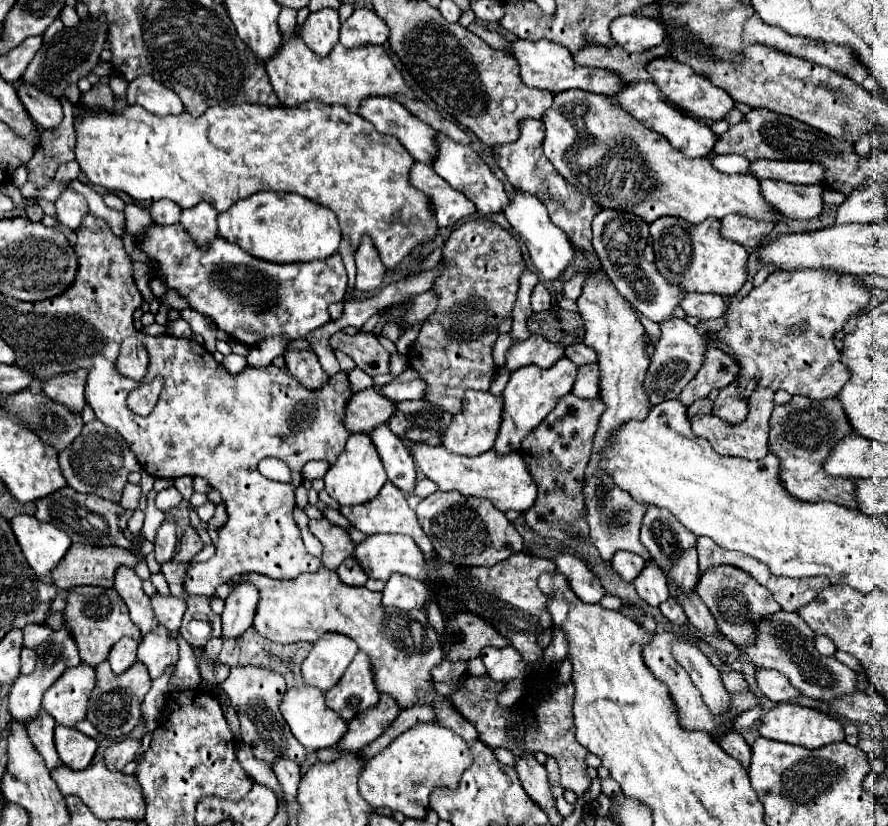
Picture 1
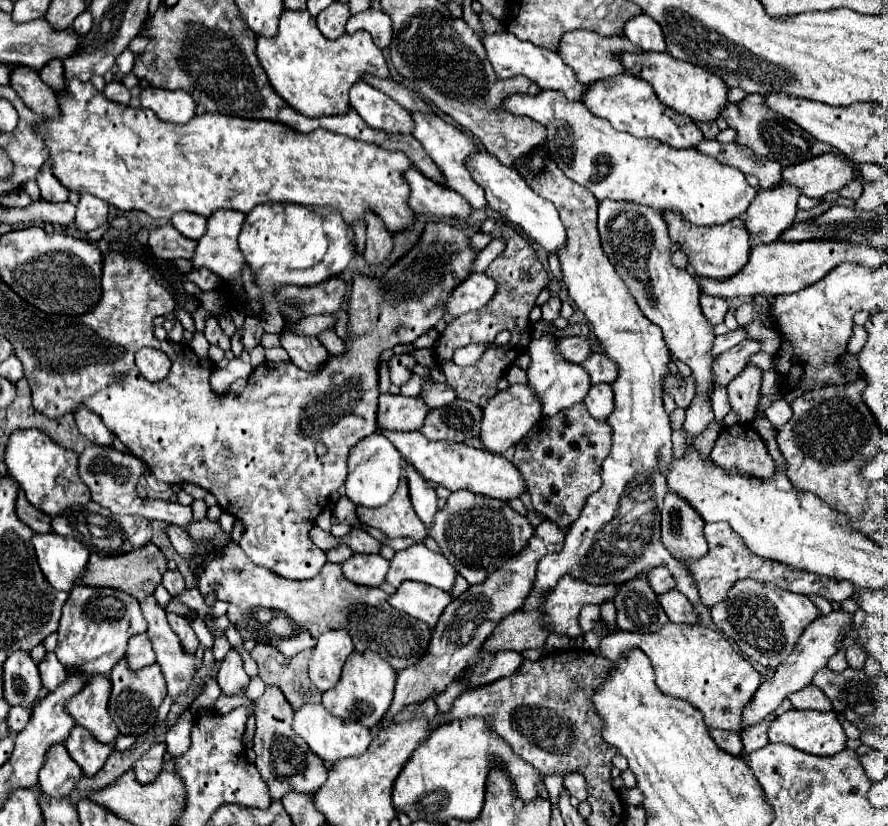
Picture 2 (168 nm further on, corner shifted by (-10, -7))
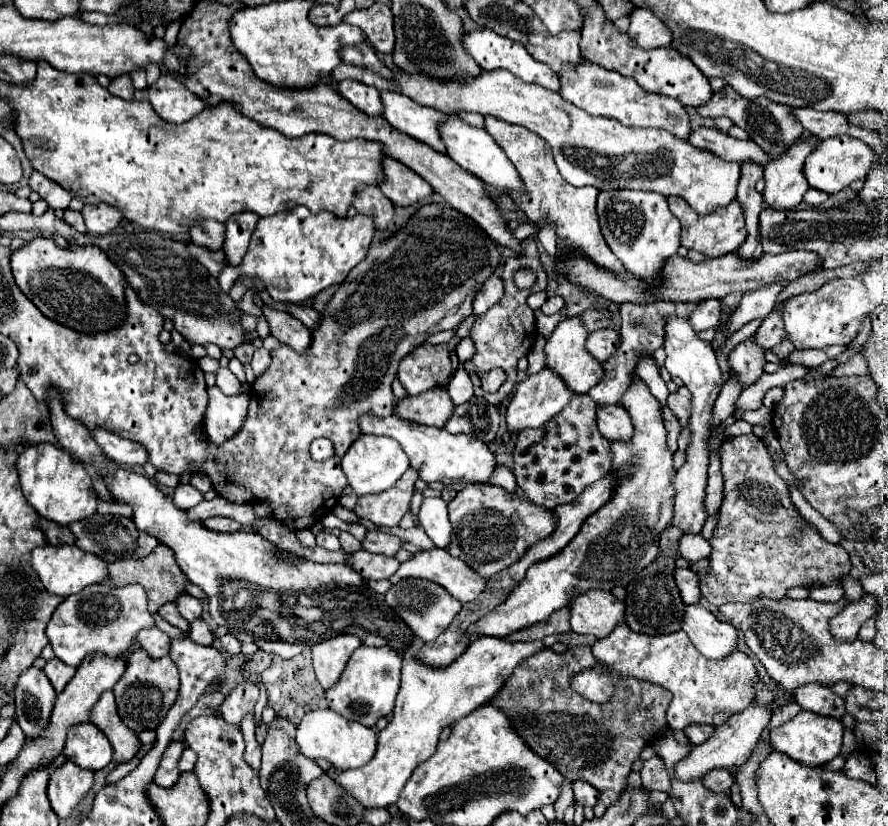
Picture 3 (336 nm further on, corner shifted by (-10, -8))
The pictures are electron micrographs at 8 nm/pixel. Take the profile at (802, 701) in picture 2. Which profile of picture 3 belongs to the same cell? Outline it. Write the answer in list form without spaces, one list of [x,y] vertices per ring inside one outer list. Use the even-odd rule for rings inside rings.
[[[806,685],[806,689],[798,689],[798,693],[794,693],[794,699],[802,709],[818,715],[842,719],[842,715],[846,713],[844,699],[824,685]]]

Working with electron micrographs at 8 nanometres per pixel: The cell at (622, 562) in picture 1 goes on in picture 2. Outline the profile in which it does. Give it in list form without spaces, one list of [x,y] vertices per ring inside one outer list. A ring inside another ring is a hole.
[[[658,566],[658,568],[648,570],[648,572],[646,572],[646,574],[642,574],[640,578],[644,578],[656,594],[660,594],[660,592],[666,592],[666,590],[674,588],[674,578],[670,576],[670,572],[668,572],[666,568],[660,568],[660,566]]]

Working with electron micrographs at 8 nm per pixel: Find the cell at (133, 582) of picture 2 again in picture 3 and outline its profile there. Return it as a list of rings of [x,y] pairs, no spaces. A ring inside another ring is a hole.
[[[158,545],[154,549],[154,553],[150,553],[144,559],[120,559],[116,563],[110,565],[110,581],[116,587],[124,587],[130,583],[140,583],[146,593],[148,593],[148,609],[150,613],[156,613],[160,605],[168,603],[168,601],[176,601],[182,593],[186,593],[186,585],[190,583],[188,577],[178,569],[176,561],[174,561],[174,553],[170,553],[170,549],[166,549],[166,545]]]

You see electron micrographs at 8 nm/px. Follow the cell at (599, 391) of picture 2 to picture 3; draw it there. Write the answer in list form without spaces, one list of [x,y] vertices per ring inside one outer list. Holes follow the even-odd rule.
[[[606,405],[606,409],[598,409],[598,427],[600,433],[610,441],[630,441],[634,435],[634,425],[630,415],[622,405]]]

